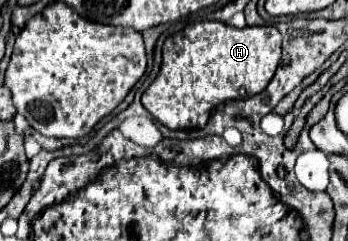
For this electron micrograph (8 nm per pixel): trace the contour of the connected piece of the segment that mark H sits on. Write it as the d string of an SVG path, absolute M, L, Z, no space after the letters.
M201 21L187 25L183 31L171 35L163 45L163 65L155 81L145 89L143 107L169 129L201 129L217 105L235 99L249 99L259 95L275 75L281 59L281 33L271 27L235 29L221 21Z

